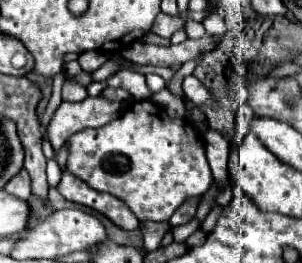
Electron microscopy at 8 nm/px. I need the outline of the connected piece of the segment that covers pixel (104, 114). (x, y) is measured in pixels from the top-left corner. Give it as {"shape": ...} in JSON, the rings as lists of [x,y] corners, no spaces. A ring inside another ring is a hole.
{"shape":[[[86,97],[80,103],[62,101],[46,127],[48,139],[54,151],[58,153],[62,143],[66,143],[66,139],[72,133],[78,133],[86,127],[106,125],[116,115],[120,115],[120,111],[122,111],[122,103],[118,101],[112,103],[112,101],[106,101],[104,97]]]}

